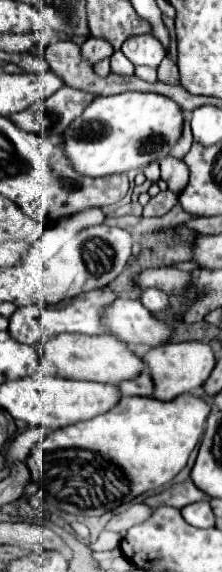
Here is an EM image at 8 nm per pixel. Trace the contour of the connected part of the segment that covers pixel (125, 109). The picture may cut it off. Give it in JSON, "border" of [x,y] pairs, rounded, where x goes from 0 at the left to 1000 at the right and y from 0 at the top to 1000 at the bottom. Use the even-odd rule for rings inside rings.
{"border":[[[554,161],[518,168],[437,168],[356,203],[356,210],[329,210],[311,224],[284,231],[284,266],[293,276],[311,280],[311,290],[338,301],[365,301],[374,308],[482,308],[482,304],[527,304],[527,301],[581,301],[662,290],[671,283],[734,276],[770,266],[788,248],[815,238],[815,220],[824,220],[824,199],[806,185],[689,161]]]}

